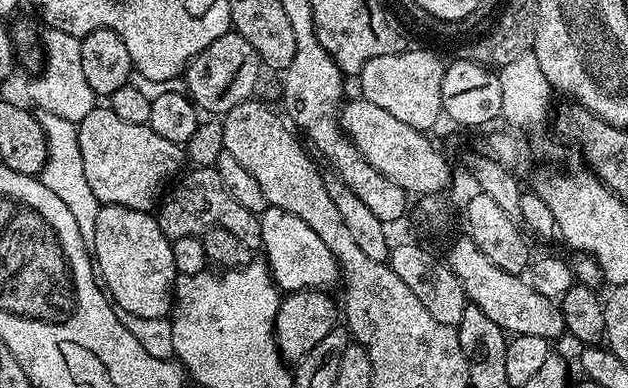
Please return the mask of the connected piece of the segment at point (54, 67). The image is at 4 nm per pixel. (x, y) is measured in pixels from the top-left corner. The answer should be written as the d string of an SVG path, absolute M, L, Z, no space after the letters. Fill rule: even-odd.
M48 27L45 32L42 35L42 66L35 72L37 75L28 87L28 95L37 103L41 112L52 113L79 125L98 105L98 97L86 82L82 69L80 39L53 27Z

